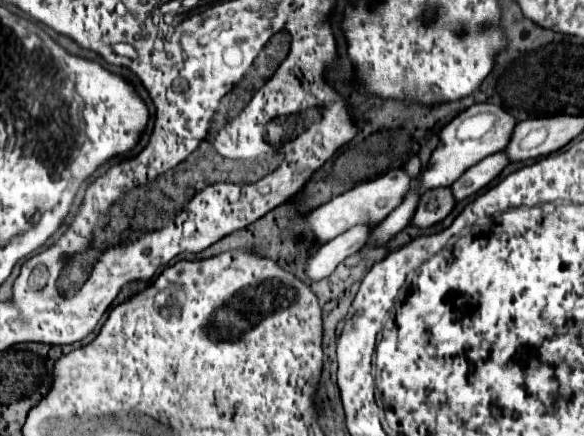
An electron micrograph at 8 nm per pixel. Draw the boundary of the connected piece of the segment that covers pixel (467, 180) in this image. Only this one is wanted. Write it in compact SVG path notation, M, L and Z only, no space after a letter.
M497 151L489 157L485 157L483 161L479 161L477 165L473 165L471 169L467 169L453 185L453 195L457 201L463 201L465 197L481 191L483 187L487 187L505 167L509 165L509 159L505 159L505 151Z

